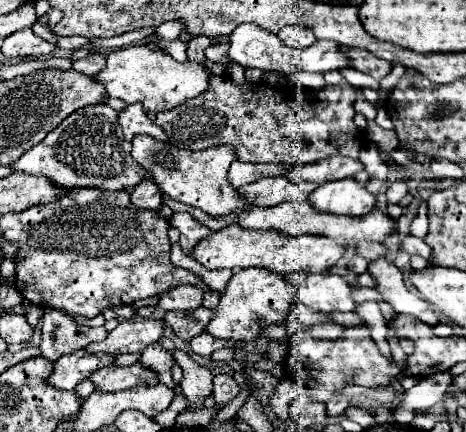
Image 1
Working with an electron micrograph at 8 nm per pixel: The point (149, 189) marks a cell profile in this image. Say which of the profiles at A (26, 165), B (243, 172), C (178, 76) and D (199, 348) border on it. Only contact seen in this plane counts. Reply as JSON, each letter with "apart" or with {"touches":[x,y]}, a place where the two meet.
{"A":{"touches":[137,184]},"B":"apart","C":"apart","D":"apart"}

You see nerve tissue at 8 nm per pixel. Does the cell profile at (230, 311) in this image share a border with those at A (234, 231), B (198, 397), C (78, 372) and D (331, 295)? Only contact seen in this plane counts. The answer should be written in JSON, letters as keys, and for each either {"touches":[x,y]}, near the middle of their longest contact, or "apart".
{"A":{"touches":[263,268]},"B":"apart","C":"apart","D":{"touches":[292,284]}}

